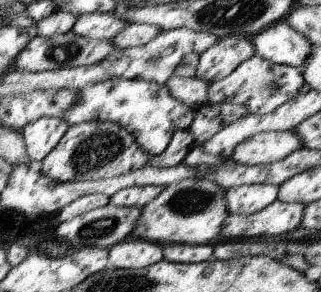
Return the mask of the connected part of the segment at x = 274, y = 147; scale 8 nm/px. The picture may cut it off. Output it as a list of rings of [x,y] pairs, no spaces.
[[[287,130],[256,133],[232,150],[230,158],[241,165],[262,165],[282,160],[300,148],[298,136]]]

